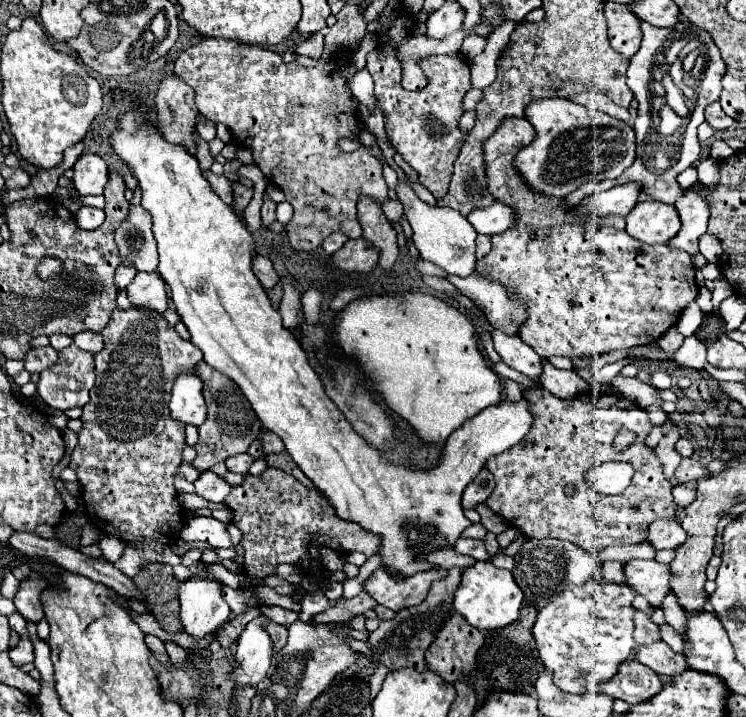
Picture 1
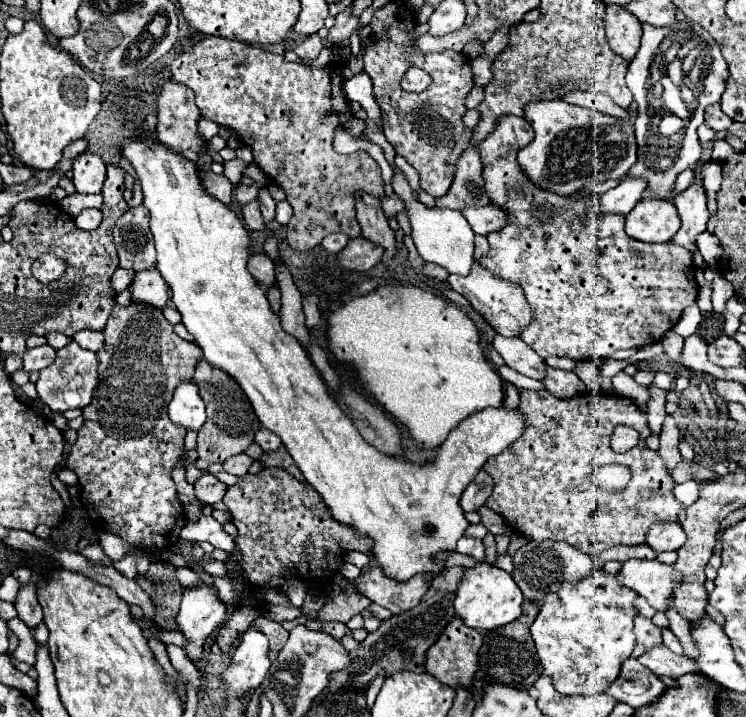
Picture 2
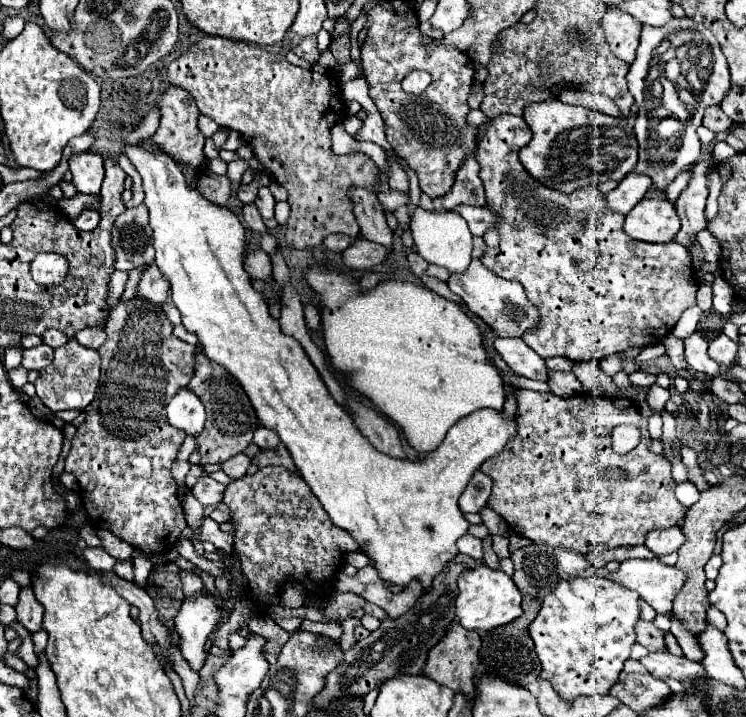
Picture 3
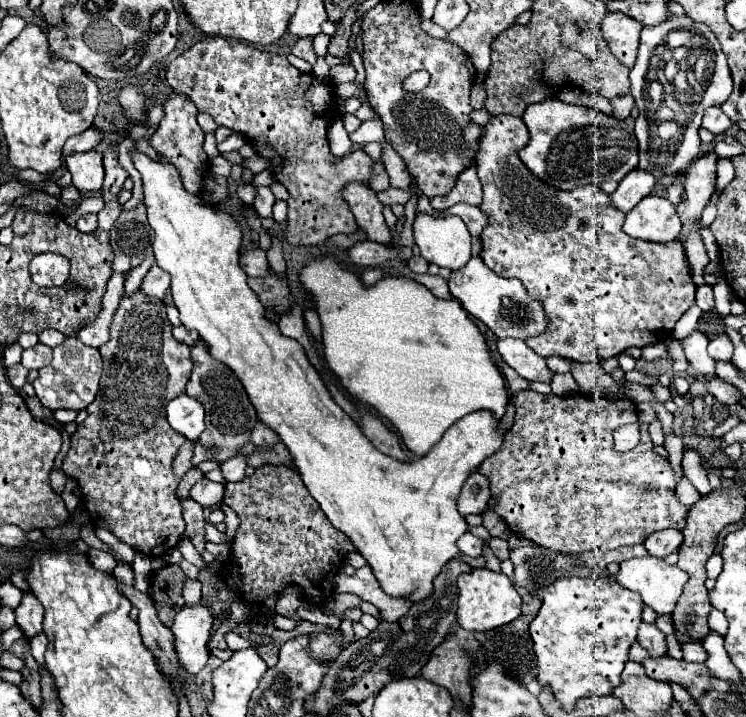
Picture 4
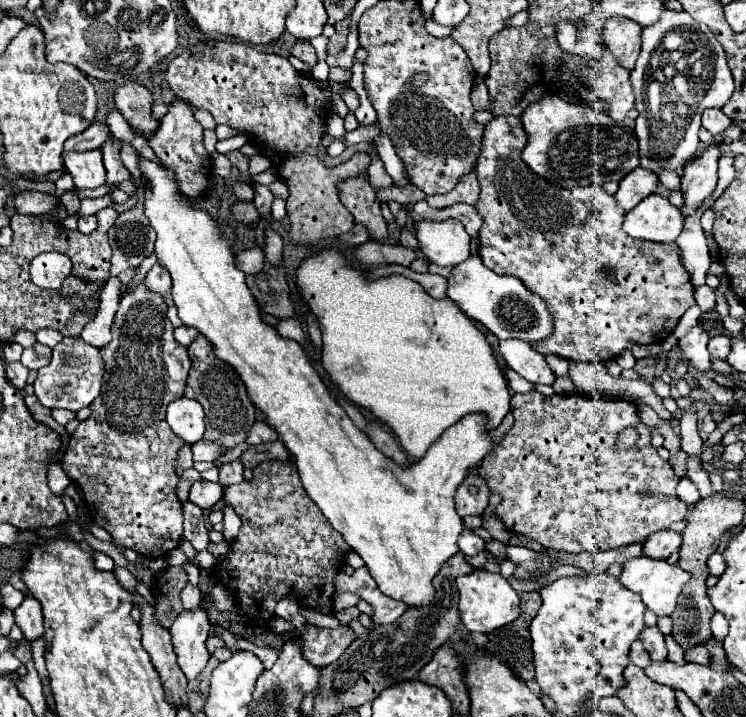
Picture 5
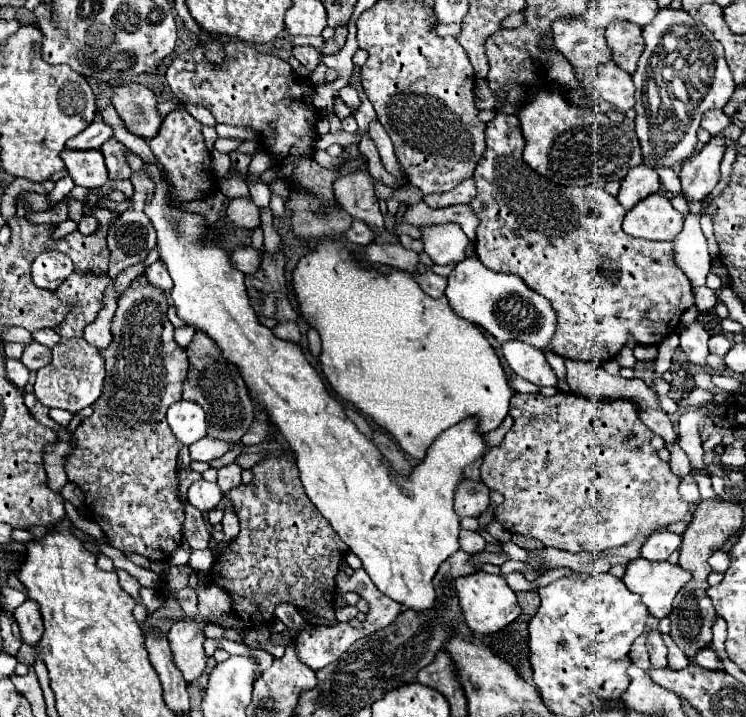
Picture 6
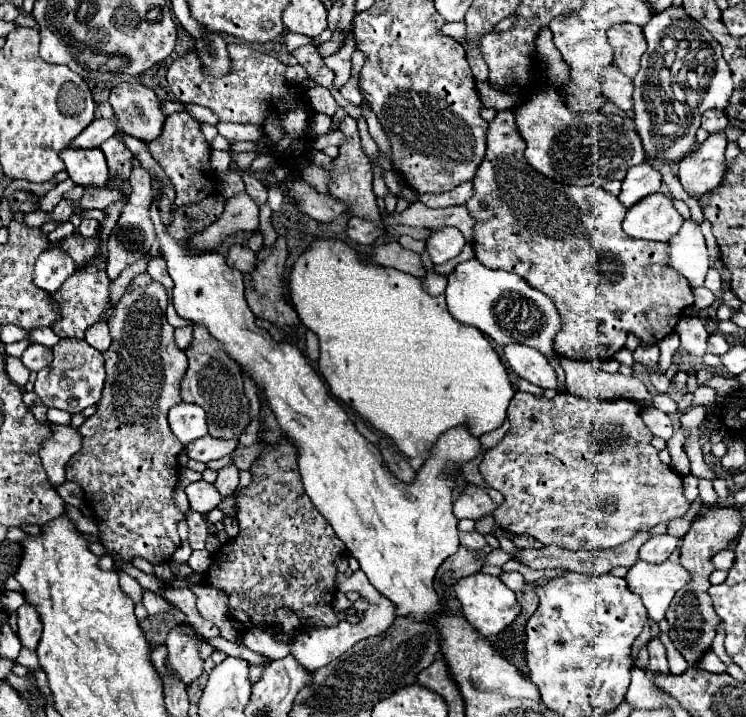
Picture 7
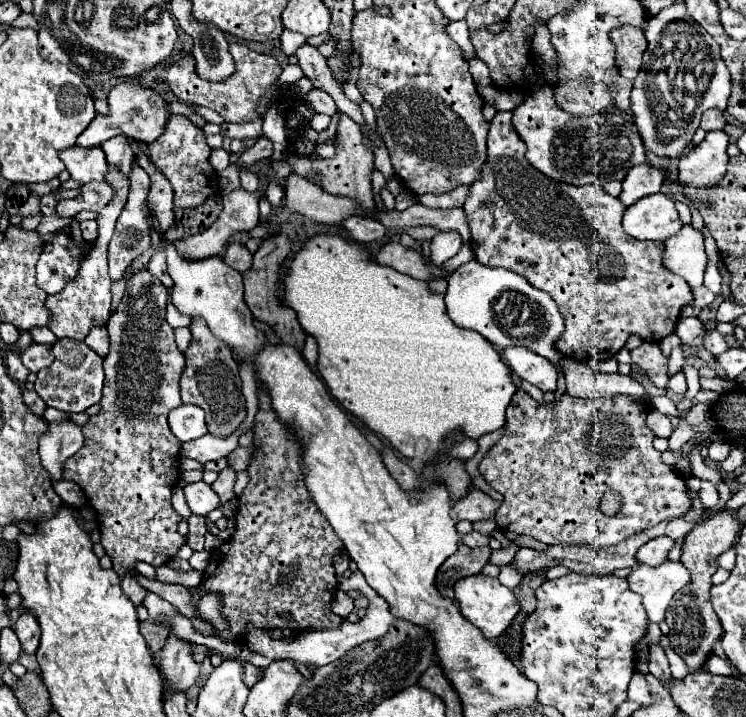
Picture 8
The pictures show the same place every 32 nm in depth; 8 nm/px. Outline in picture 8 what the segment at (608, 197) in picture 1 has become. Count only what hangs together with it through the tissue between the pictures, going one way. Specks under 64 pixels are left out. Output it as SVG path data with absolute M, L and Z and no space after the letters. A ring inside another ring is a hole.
M650 174L650 176L626 176L622 182L622 194L618 196L624 206L634 204L636 200L660 192L664 182L664 174Z

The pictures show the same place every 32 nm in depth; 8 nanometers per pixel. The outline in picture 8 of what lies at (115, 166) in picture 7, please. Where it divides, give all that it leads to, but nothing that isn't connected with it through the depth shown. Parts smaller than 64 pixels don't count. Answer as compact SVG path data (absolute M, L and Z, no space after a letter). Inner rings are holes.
M116 136L110 138L102 144L102 150L108 158L108 164L112 164L114 168L124 170L126 174L130 172L130 166L134 162L134 152L130 148L130 140L126 136Z

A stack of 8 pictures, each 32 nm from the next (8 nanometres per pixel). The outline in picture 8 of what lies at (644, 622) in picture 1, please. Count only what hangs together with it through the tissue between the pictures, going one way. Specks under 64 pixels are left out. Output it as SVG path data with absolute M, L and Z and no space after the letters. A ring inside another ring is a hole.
M652 646L652 648L650 648L650 674L652 674L654 678L658 678L664 686L668 686L668 684L672 682L668 658L666 658L662 646Z

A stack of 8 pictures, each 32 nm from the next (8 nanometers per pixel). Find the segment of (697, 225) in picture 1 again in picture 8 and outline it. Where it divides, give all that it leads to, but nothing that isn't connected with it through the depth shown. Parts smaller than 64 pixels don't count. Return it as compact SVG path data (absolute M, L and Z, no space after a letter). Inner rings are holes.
M724 130L708 132L698 148L692 148L686 156L680 158L680 182L692 188L706 188L708 184L716 184L716 180L720 180L720 176L726 172L728 144L730 138Z

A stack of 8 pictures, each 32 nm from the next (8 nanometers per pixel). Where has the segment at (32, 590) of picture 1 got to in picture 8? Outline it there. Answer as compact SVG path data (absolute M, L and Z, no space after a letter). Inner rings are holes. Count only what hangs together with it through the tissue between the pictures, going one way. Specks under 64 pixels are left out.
M22 614L16 620L14 632L22 644L22 652L26 654L36 654L38 642L40 642L40 626L36 624L36 618L30 614Z

